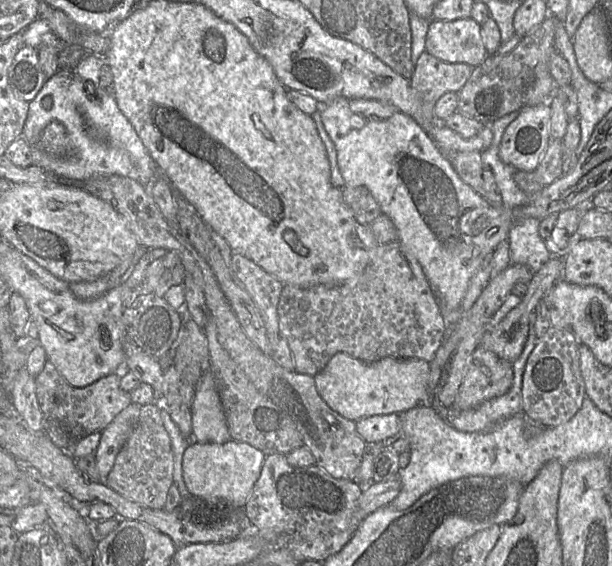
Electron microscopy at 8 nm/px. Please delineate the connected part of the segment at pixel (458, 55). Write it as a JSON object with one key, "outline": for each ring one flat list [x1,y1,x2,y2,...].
{"outline":[[472,17,451,21,431,19,425,48,442,61,465,63,473,68,488,55,482,26]]}

